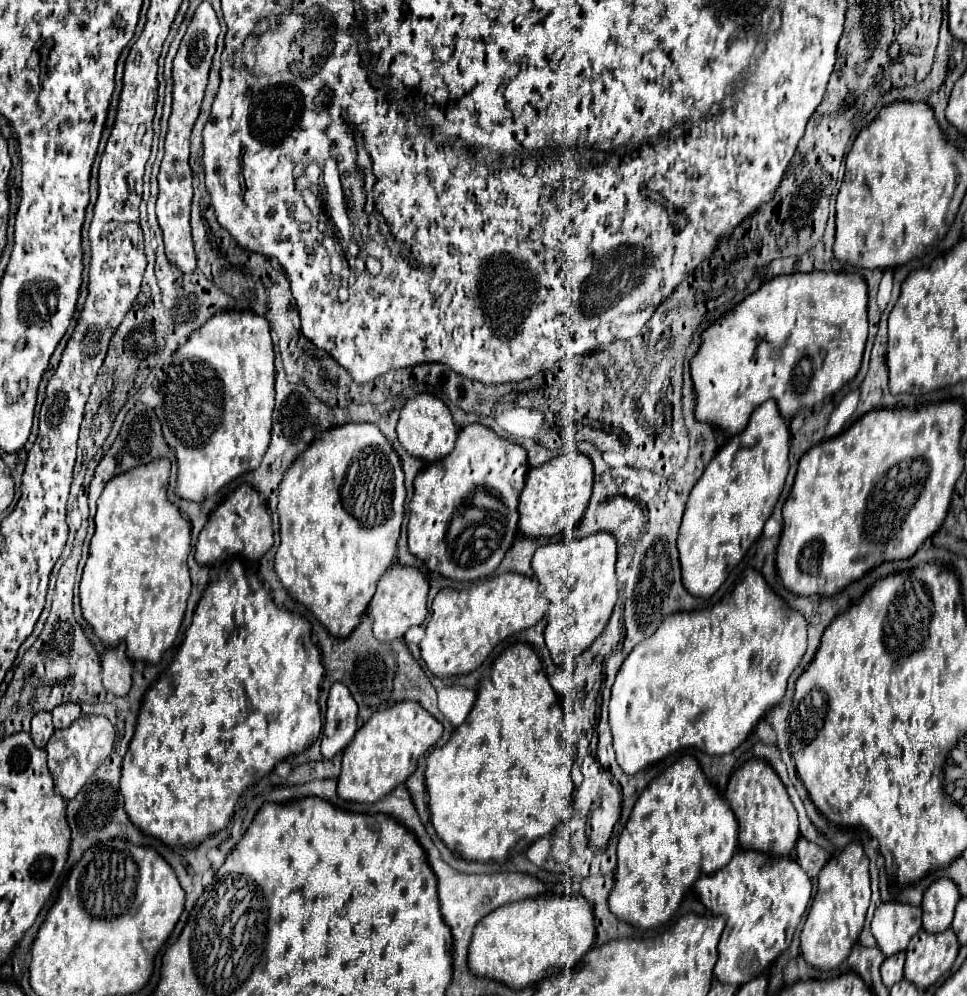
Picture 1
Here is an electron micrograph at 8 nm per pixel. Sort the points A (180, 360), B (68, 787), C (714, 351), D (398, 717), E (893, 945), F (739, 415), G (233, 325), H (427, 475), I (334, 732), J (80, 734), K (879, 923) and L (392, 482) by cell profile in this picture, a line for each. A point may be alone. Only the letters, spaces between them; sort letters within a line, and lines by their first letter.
A G
B J
C F
D
E K
H
I
L

